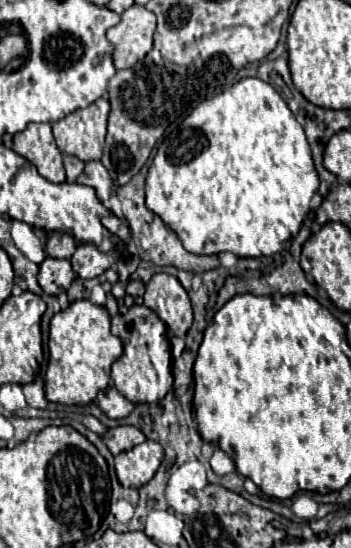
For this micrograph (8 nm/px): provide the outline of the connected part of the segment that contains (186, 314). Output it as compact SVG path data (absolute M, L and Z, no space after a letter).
M168 273L152 275L146 285L144 305L164 321L170 335L184 337L192 325L192 305L188 293L180 281Z

